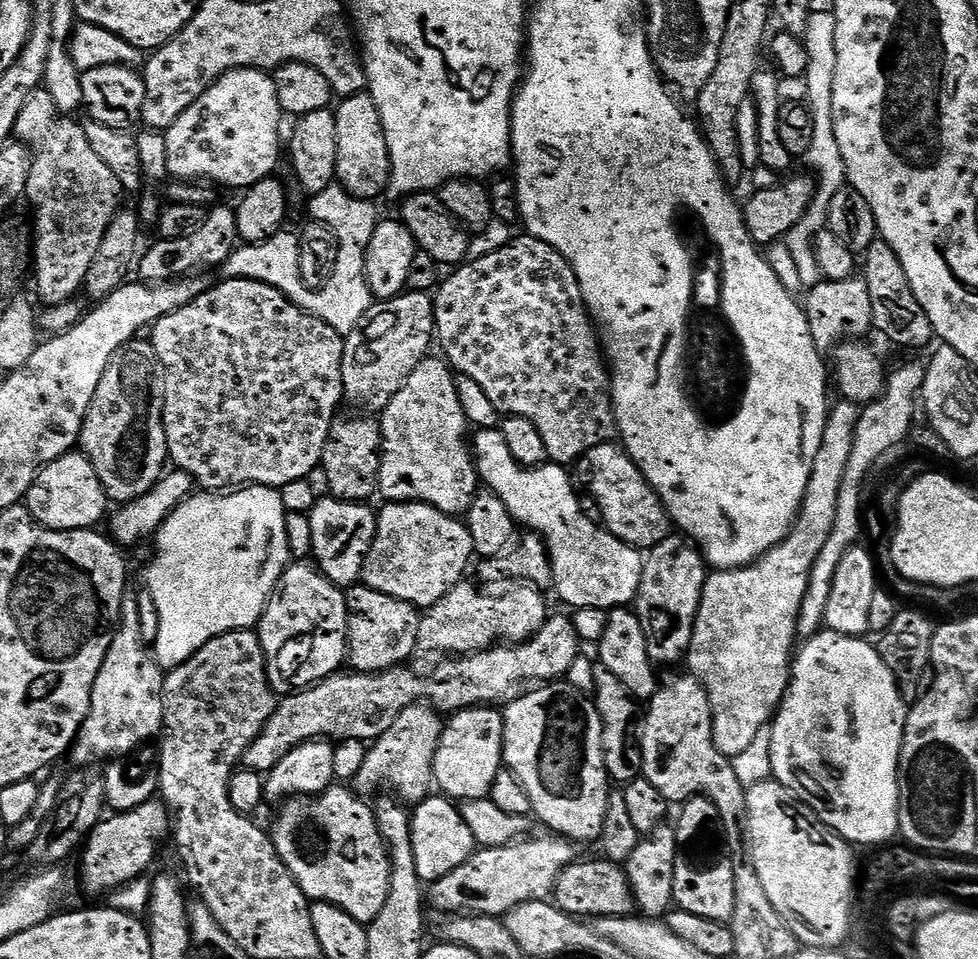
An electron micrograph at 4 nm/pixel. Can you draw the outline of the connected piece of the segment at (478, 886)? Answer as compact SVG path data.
M543 834L537 840L521 838L515 844L498 846L497 848L480 848L473 852L471 858L462 862L458 870L450 870L440 880L430 884L430 904L440 911L440 914L475 914L478 916L494 916L502 918L514 906L531 900L548 900L555 893L558 874L566 870L576 859L573 841L563 839L555 834Z

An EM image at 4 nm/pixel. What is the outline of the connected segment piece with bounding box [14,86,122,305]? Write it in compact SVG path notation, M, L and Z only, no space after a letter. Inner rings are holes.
M41 86L26 100L14 131L15 139L27 145L33 156L26 200L36 211L34 272L36 268L36 292L45 305L66 302L83 289L98 246L102 246L102 234L122 208L118 178L86 142L84 124L72 119L76 118L60 112Z

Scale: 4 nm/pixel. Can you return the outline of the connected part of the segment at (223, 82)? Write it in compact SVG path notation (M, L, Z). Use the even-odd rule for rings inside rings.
M236 68L207 85L194 106L190 106L164 133L168 175L180 182L211 182L247 190L269 179L280 156L280 103L275 79L259 68Z

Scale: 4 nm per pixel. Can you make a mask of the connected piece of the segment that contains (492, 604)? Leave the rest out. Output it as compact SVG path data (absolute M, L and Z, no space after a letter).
M465 578L460 583L455 584L434 606L423 609L420 625L418 626L418 638L416 639L417 649L425 648L428 652L444 652L440 654L471 654L474 652L485 652L493 647L497 642L509 644L523 644L531 636L537 636L542 630L542 626L548 621L550 609L546 601L545 593L540 592L531 584L524 582L519 586L512 586L509 592L504 592L501 596L491 596L488 592L483 592L476 584L471 584L471 579Z

